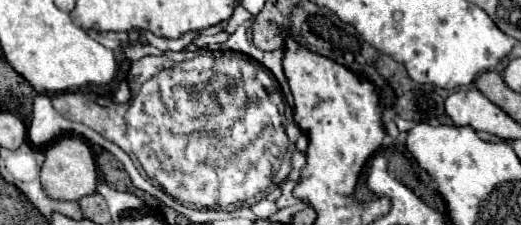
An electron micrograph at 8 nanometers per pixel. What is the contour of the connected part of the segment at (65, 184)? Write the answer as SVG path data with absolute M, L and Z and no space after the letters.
M63 136L45 148L45 162L41 166L41 184L45 194L55 200L79 200L97 188L97 166L93 152L85 140L77 136Z

